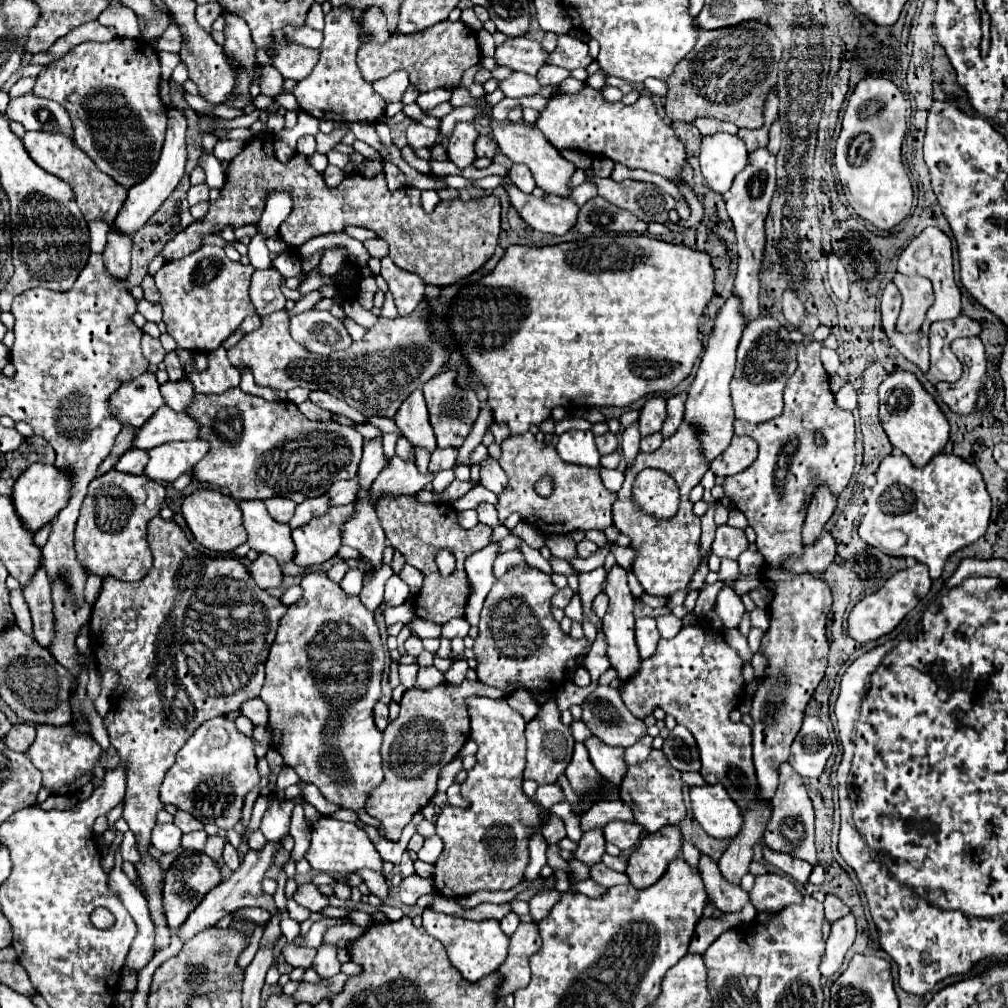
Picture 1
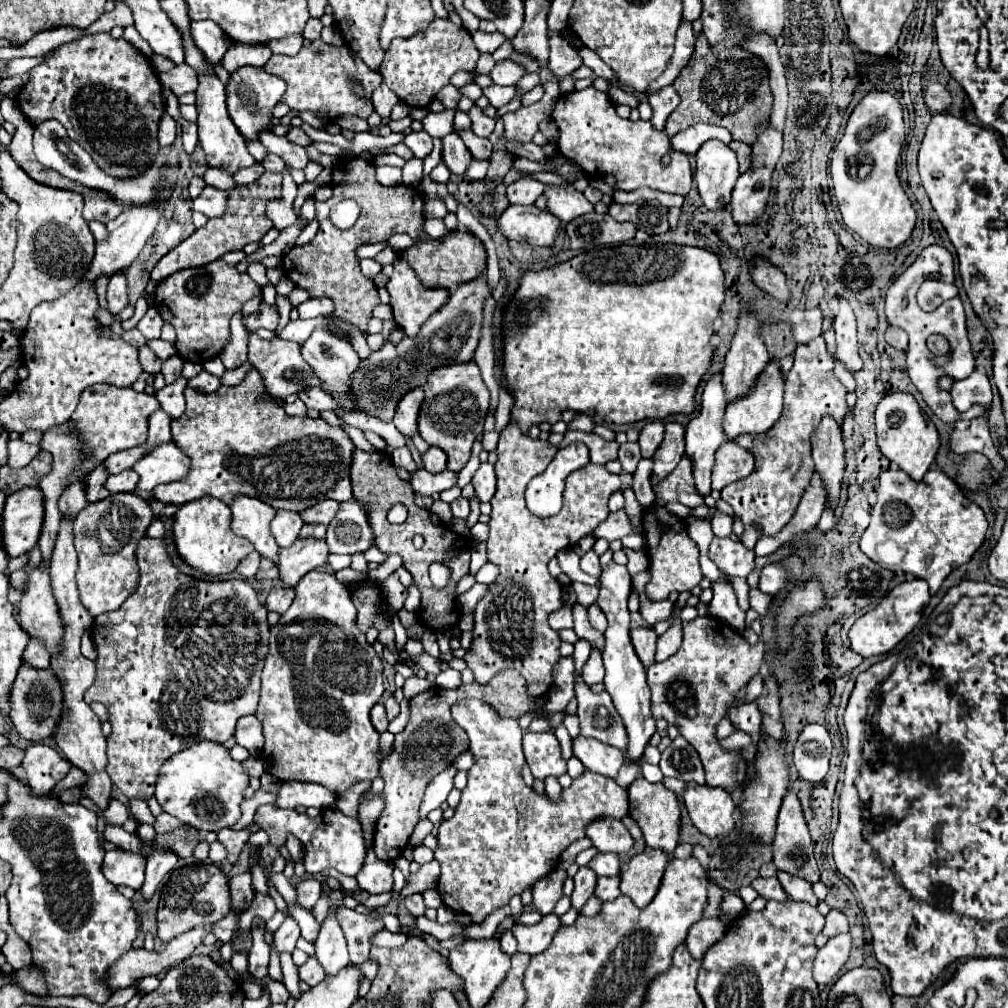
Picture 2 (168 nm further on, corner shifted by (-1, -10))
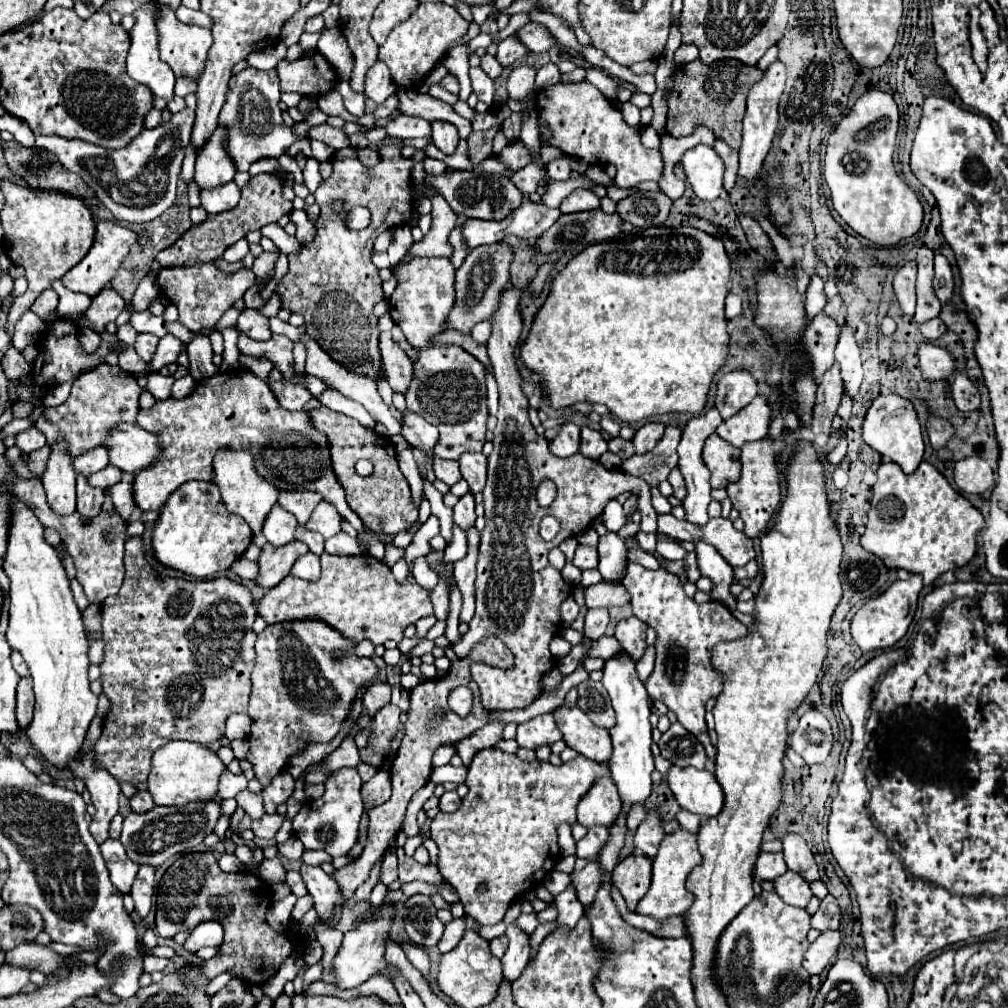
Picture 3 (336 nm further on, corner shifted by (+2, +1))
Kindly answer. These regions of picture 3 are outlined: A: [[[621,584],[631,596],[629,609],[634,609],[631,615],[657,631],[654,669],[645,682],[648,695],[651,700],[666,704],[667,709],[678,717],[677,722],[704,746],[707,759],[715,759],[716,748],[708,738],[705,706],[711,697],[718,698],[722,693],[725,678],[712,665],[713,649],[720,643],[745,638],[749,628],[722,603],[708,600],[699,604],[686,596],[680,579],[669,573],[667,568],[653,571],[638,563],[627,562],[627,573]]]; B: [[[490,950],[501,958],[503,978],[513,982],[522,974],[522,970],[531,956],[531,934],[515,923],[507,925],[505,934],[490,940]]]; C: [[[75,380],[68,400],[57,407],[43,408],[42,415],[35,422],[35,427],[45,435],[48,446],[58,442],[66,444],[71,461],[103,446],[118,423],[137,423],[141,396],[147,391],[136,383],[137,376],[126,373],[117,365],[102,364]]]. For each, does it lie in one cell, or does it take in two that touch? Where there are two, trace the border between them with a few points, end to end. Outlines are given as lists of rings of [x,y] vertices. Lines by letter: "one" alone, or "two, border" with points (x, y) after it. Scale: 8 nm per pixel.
A: one
B: two, border (505, 933), (508, 941), (501, 958)
C: one

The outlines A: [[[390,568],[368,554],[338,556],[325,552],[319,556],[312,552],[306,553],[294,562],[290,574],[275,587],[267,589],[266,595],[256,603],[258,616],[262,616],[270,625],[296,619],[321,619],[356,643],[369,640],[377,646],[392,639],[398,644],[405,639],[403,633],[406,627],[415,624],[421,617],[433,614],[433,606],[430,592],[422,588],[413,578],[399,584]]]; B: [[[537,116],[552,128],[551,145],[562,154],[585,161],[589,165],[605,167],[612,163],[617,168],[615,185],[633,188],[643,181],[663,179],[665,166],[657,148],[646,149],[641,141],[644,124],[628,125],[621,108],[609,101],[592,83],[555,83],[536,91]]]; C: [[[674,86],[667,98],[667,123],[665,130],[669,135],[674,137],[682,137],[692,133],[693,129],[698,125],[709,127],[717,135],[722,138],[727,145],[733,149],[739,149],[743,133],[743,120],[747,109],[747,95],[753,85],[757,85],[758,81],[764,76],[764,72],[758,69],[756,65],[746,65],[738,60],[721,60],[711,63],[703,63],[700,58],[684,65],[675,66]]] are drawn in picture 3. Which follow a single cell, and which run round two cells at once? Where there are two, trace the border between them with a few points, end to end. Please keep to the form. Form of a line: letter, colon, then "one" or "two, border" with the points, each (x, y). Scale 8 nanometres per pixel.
A: two, border (321, 556), (320, 575), (315, 581), (290, 575)
B: one
C: one

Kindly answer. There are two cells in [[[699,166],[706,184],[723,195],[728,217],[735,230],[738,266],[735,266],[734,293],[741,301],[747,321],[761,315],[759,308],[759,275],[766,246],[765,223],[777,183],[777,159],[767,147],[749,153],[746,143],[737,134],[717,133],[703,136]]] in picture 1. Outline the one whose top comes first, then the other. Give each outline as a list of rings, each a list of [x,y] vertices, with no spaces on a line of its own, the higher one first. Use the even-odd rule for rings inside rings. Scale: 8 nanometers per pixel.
[[[737,134],[703,136],[699,166],[708,187],[720,195],[727,193],[734,178],[747,166],[748,156],[746,143]]]
[[[767,147],[758,148],[754,152],[749,153],[748,164],[744,167],[742,172],[739,172],[734,178],[732,187],[727,193],[724,193],[723,199],[725,208],[727,210],[728,217],[732,222],[735,230],[735,237],[737,242],[737,253],[738,266],[735,266],[735,282],[734,282],[734,293],[737,294],[741,301],[741,309],[743,309],[744,317],[747,321],[755,320],[761,315],[759,308],[759,275],[762,266],[763,259],[765,259],[764,251],[766,246],[765,236],[765,223],[768,217],[770,203],[777,183],[777,159],[776,155],[773,155]]]

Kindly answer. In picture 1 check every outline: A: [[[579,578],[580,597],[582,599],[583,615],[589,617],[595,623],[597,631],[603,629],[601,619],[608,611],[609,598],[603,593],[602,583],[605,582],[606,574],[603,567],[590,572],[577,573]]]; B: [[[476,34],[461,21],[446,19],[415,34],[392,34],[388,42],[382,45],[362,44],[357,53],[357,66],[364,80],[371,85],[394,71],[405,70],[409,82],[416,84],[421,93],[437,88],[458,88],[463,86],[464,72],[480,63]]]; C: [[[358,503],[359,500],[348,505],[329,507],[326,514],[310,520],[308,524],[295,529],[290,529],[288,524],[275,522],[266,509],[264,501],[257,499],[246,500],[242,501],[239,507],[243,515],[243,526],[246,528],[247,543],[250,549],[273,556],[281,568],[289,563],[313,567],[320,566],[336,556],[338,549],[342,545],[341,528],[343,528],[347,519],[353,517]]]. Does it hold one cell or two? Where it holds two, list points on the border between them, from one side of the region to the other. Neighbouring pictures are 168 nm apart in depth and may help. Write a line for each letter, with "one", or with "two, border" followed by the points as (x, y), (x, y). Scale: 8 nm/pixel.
A: two, border (602, 592), (593, 599), (590, 606), (593, 613), (600, 619)
B: one
C: two, border (291, 529), (290, 535), (295, 548), (293, 562)

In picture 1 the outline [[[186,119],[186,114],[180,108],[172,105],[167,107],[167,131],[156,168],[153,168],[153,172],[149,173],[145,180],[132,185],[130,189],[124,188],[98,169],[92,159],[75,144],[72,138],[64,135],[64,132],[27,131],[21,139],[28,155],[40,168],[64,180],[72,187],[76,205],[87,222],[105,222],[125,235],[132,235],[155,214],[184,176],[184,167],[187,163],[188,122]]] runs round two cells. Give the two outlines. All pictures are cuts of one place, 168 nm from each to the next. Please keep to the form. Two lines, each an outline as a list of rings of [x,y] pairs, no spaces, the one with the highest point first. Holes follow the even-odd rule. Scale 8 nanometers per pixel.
[[[172,105],[167,107],[167,131],[156,168],[153,168],[153,172],[149,173],[145,180],[132,185],[132,188],[128,189],[128,196],[125,197],[124,206],[120,209],[120,213],[117,213],[116,220],[113,221],[113,227],[117,231],[123,232],[125,235],[132,235],[134,232],[139,231],[143,224],[147,223],[148,219],[155,214],[158,208],[162,206],[162,203],[166,201],[168,196],[178,186],[182,176],[184,176],[184,167],[187,163],[186,135],[188,132],[188,122],[186,119],[186,114],[180,108]]]
[[[27,131],[21,138],[30,158],[46,172],[67,182],[74,191],[76,205],[87,222],[101,221],[113,225],[117,213],[124,206],[128,189],[102,172],[92,159],[64,132]]]

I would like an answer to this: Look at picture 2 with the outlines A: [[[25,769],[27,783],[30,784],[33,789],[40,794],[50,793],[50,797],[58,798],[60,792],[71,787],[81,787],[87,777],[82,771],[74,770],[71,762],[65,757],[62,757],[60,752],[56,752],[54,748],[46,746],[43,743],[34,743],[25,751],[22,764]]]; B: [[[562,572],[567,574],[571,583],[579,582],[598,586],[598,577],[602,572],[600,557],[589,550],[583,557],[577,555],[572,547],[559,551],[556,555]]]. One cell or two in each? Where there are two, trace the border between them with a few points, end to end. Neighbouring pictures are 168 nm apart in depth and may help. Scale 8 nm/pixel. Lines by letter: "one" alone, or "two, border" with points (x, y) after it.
A: two, border (73, 770), (70, 770), (49, 792)
B: two, border (580, 557), (580, 569), (597, 577)

